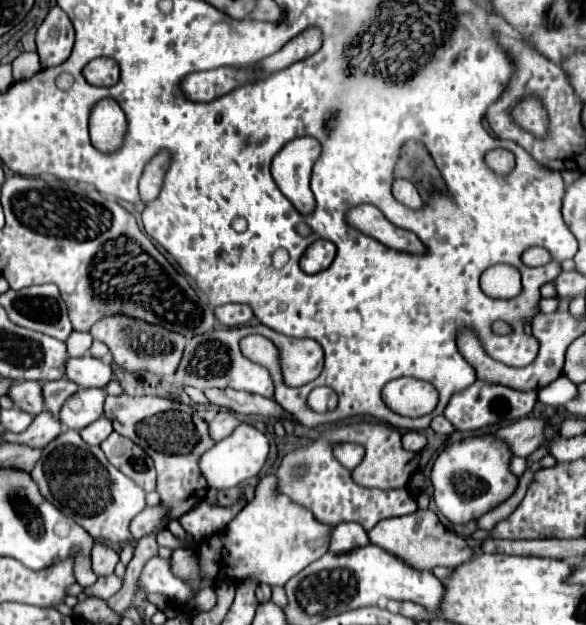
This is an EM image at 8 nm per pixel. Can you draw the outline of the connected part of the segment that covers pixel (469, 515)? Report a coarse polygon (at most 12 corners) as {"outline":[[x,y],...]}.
{"outline":[[494,434],[446,446],[430,494],[468,524],[518,486],[508,444]]}

